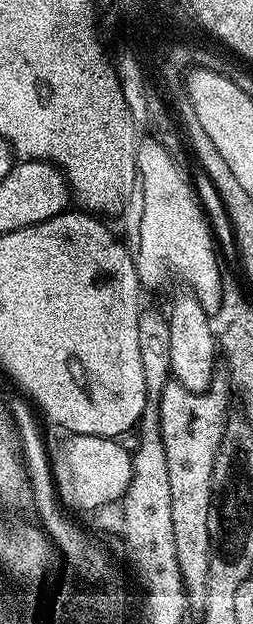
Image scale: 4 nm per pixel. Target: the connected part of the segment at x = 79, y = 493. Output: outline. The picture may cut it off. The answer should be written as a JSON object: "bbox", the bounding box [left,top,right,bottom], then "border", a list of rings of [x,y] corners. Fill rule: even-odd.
{"bbox":[49,433,132,514],"border":[[[76,433],[64,438],[56,449],[54,446],[49,457],[51,476],[55,478],[55,492],[68,510],[76,514],[94,514],[105,503],[113,503],[113,499],[117,499],[129,487],[132,454],[127,453],[114,437]]]}

